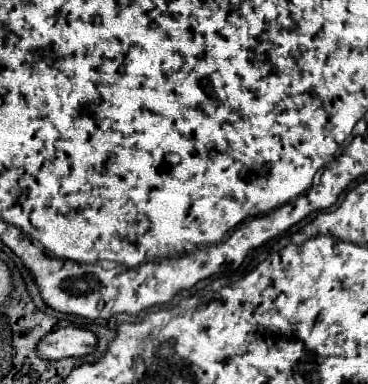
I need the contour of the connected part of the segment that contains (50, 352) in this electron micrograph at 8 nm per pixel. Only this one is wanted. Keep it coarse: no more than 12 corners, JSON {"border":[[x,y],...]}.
{"border":[[67,326],[39,342],[39,356],[59,360],[97,348],[93,332]]}

